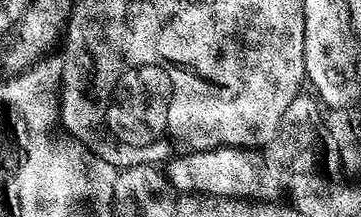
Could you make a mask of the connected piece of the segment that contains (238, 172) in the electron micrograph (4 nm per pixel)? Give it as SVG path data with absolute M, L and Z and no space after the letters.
M210 148L201 152L188 150L183 154L173 155L173 160L166 164L166 171L173 189L184 194L279 201L286 192L286 174L284 176L283 170L278 165L271 164L260 152L263 151L252 148Z

